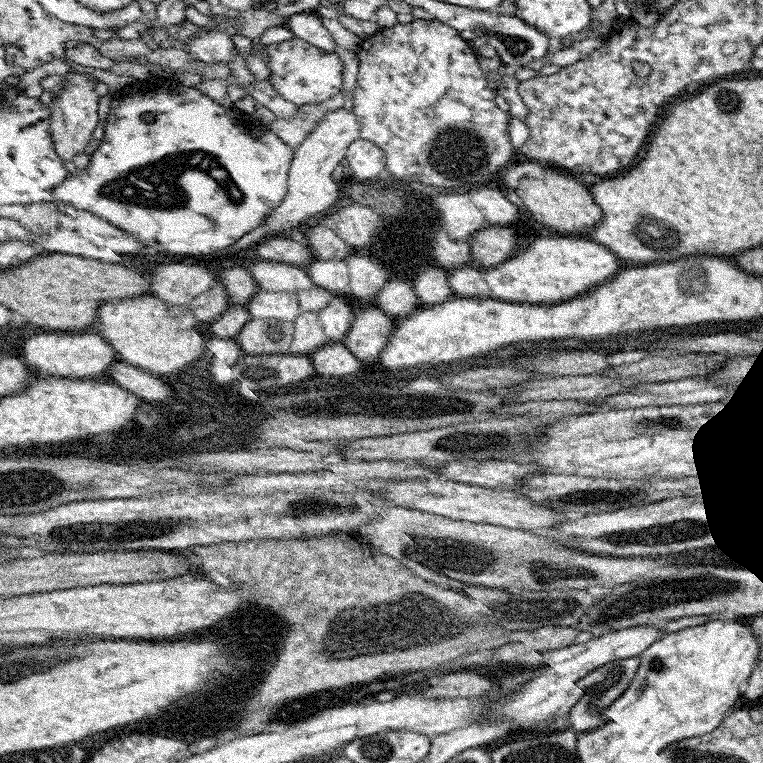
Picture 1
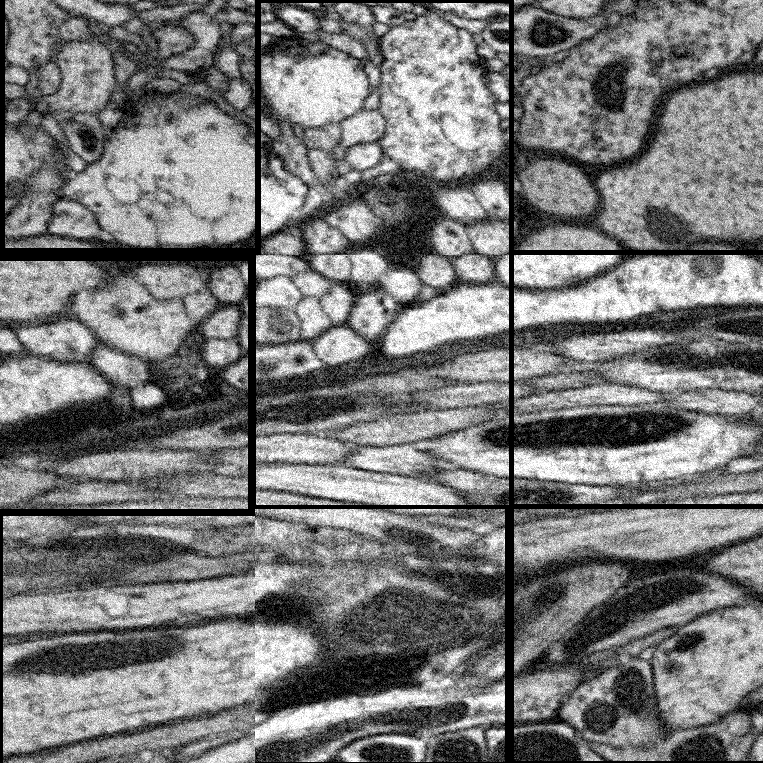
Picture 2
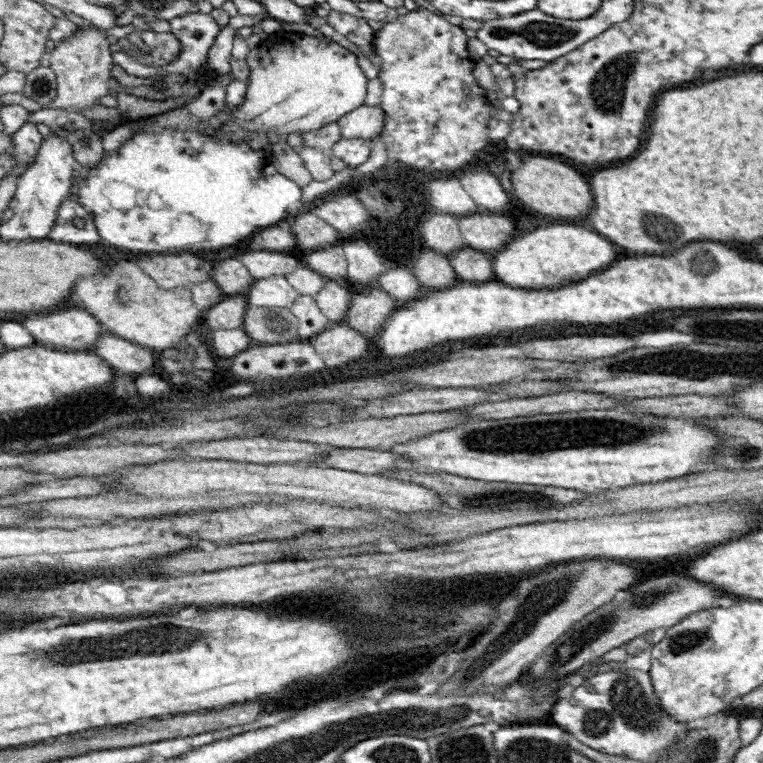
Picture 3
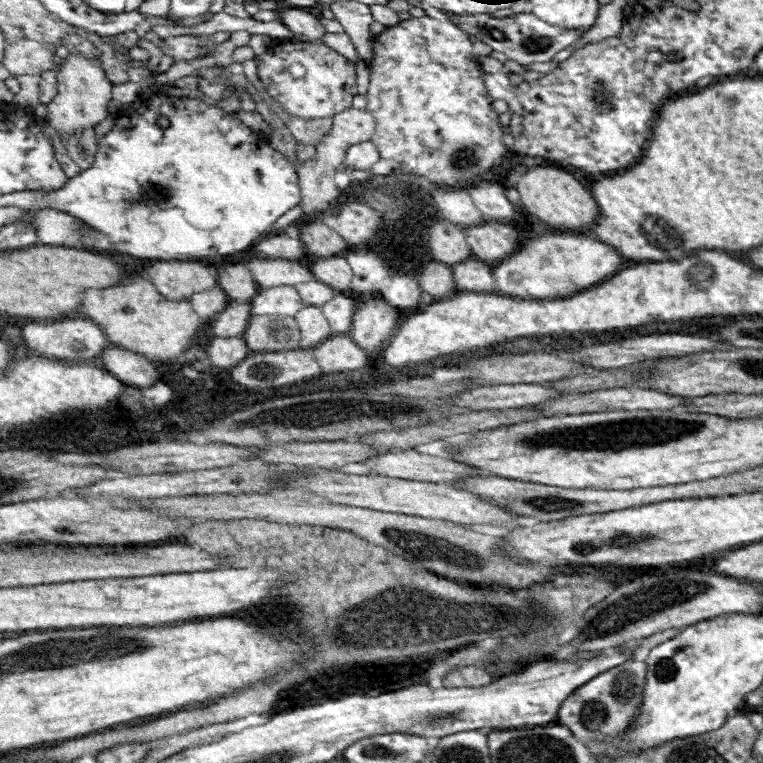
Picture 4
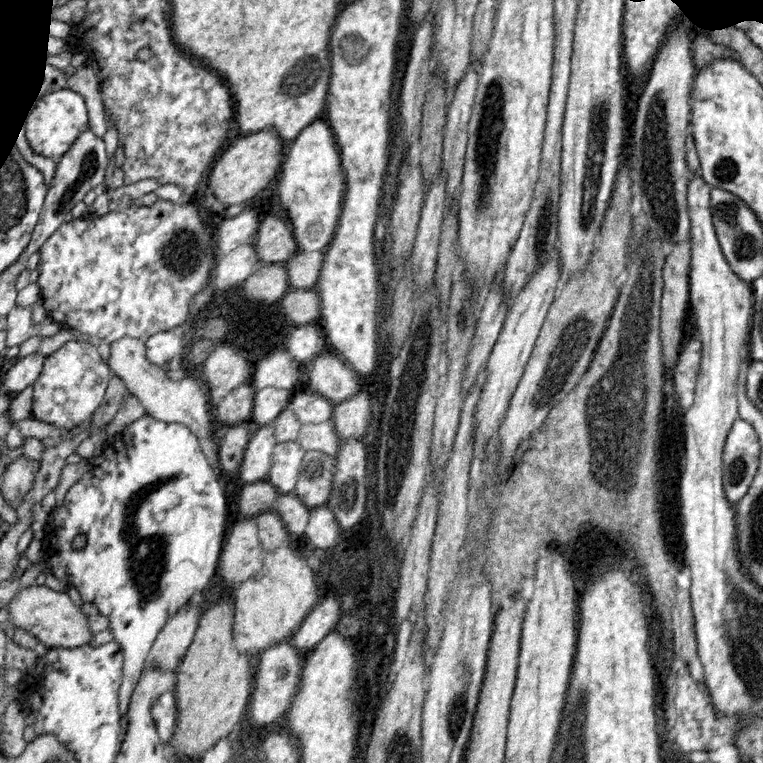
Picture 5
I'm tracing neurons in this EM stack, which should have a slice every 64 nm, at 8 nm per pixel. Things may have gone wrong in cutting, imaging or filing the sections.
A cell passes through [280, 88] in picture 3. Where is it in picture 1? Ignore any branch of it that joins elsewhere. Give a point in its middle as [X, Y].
[305, 75]

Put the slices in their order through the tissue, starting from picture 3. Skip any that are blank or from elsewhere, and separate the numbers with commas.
3, 2, 4, 5, 1

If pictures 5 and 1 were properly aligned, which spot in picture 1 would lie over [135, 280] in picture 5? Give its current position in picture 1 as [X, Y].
[420, 114]

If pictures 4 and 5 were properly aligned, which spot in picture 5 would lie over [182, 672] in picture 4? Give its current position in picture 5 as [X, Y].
[621, 640]

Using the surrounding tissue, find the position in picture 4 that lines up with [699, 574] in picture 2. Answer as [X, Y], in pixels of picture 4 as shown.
[694, 577]

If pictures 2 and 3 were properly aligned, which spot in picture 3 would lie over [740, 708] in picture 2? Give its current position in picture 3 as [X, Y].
[735, 711]

